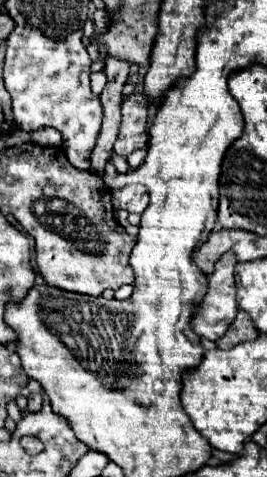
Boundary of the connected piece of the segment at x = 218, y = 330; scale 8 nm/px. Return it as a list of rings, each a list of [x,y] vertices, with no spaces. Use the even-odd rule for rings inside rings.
[[[227,252],[215,264],[215,272],[209,276],[209,286],[205,298],[197,304],[195,316],[191,320],[191,328],[195,334],[205,336],[209,340],[217,340],[225,334],[229,324],[237,316],[235,302],[235,254]]]

